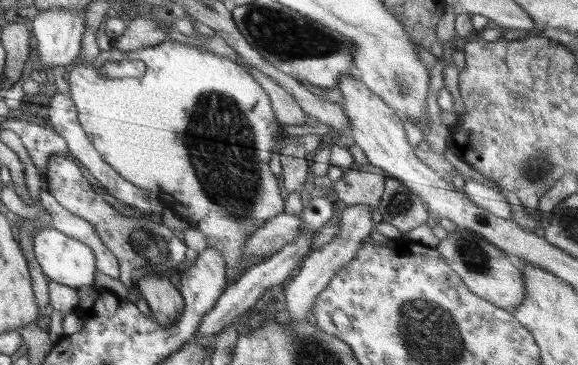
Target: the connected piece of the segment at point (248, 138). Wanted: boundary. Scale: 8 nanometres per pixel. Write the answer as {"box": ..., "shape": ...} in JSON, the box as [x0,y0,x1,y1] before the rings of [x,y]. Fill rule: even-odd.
{"box":[66,39,285,284],"shape":[[[166,39],[163,42],[154,43],[154,45],[146,46],[142,49],[123,52],[114,45],[108,51],[100,52],[94,63],[80,64],[74,63],[66,74],[66,81],[70,88],[70,96],[77,107],[77,118],[79,119],[82,129],[88,134],[88,139],[92,145],[99,151],[102,159],[106,160],[124,179],[138,187],[148,189],[156,193],[168,193],[174,197],[177,207],[181,209],[186,217],[190,220],[190,225],[202,231],[210,239],[207,247],[215,247],[219,249],[222,259],[224,259],[225,282],[233,284],[249,267],[260,265],[264,260],[270,259],[272,256],[260,256],[260,258],[248,258],[242,260],[241,249],[246,240],[262,227],[269,219],[275,218],[279,213],[283,212],[285,197],[280,196],[280,187],[278,179],[271,172],[269,161],[272,155],[272,142],[280,138],[283,134],[281,124],[275,118],[270,98],[268,94],[259,86],[259,83],[240,65],[232,62],[230,59],[222,58],[211,51],[200,49],[197,45],[191,43],[180,43]],[[121,61],[143,61],[146,64],[146,72],[142,77],[122,77],[110,79],[104,74],[100,74],[102,66],[108,62]]]}

